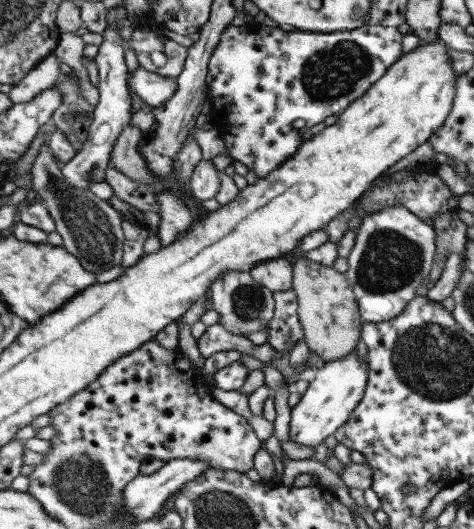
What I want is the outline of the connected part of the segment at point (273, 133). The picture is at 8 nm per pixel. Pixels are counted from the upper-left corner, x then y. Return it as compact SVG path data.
M227 25L221 34L221 41L217 44L209 64L208 87L210 89L209 102L211 102L212 125L218 130L220 137L224 140L230 155L234 160L238 160L249 170L254 171L257 179L266 179L275 169L281 168L285 161L288 161L299 152L303 145L303 132L319 123L323 123L331 115L341 116L355 101L360 100L369 91L373 84L377 83L387 72L388 69L396 64L405 54L404 36L398 27L393 26L363 26L351 32L339 33L313 33L308 30L283 31L280 27L259 25L256 30L251 27Z

